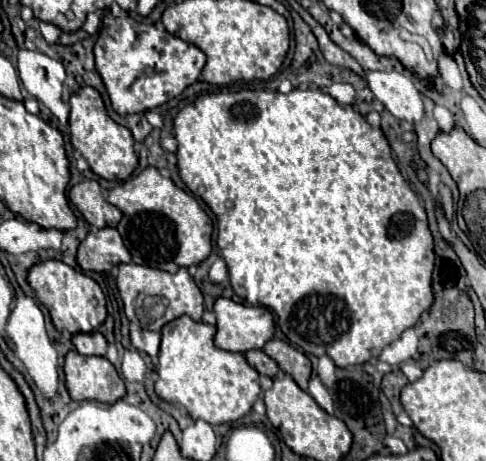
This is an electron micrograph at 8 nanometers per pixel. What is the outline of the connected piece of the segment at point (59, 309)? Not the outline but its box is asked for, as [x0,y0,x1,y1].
[28,259,108,335]

